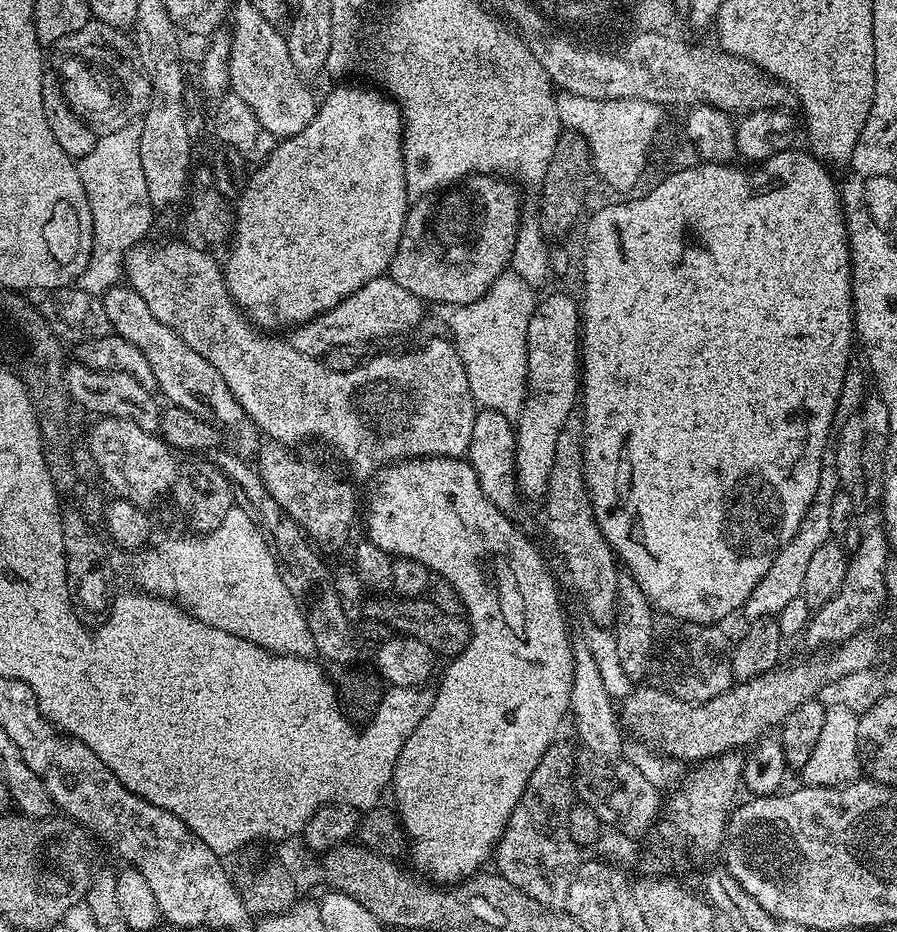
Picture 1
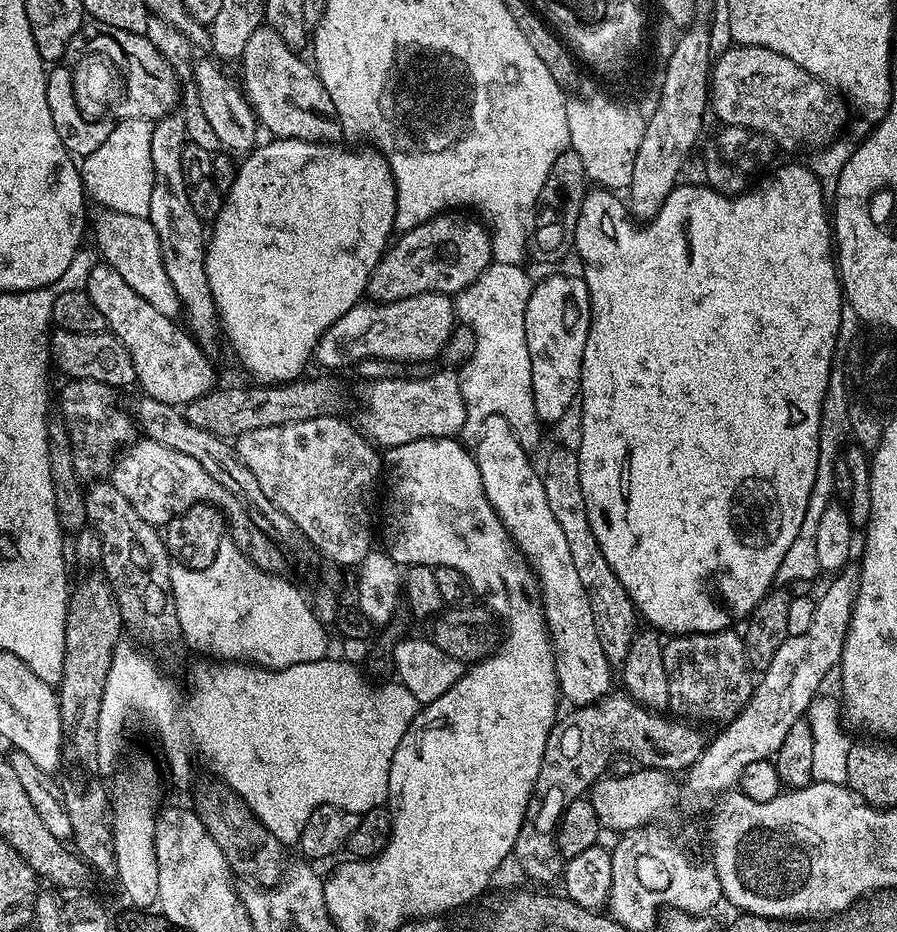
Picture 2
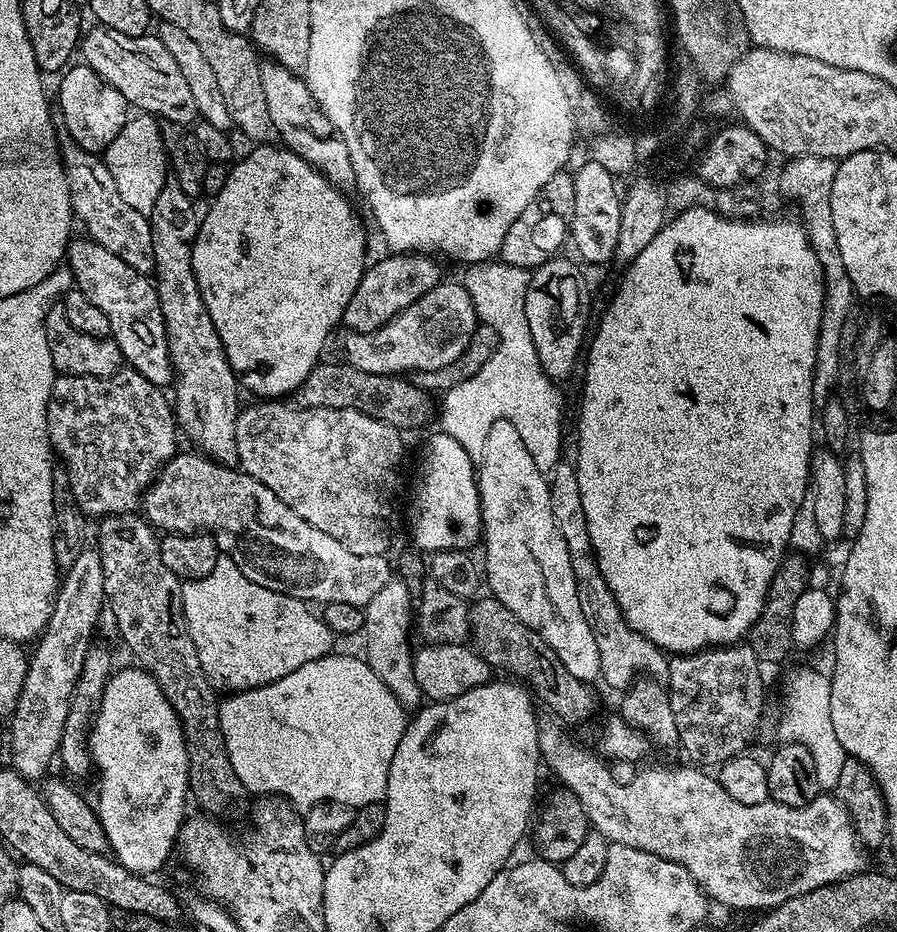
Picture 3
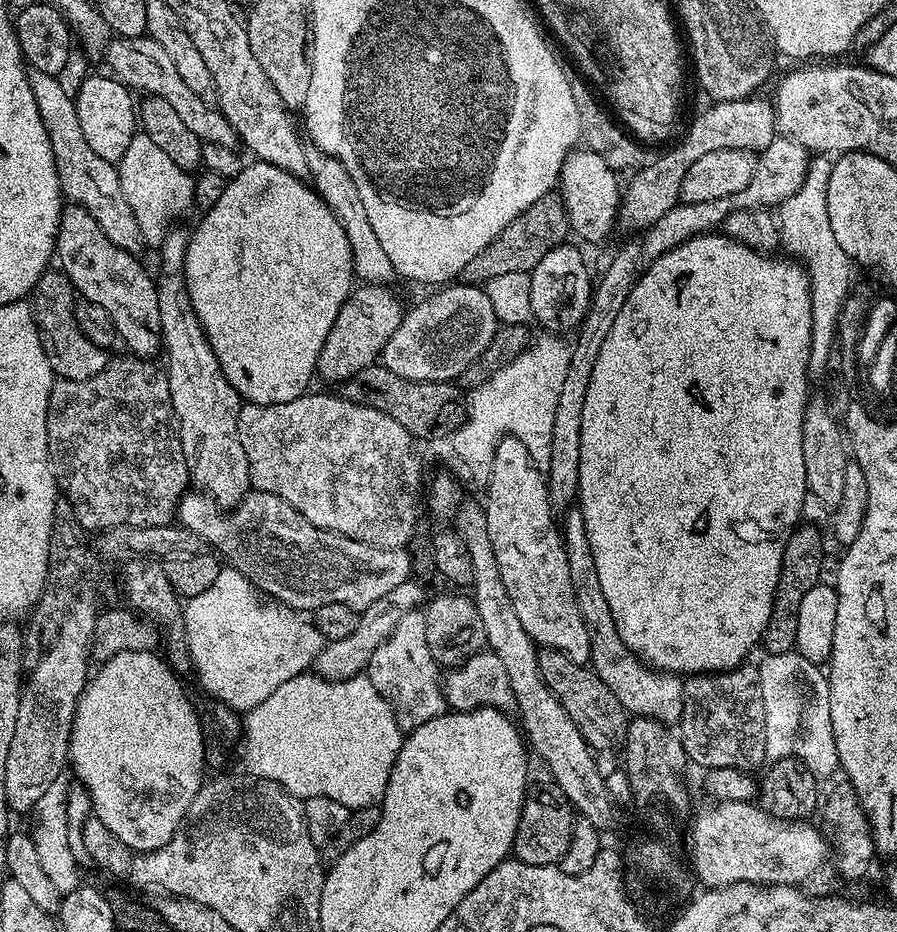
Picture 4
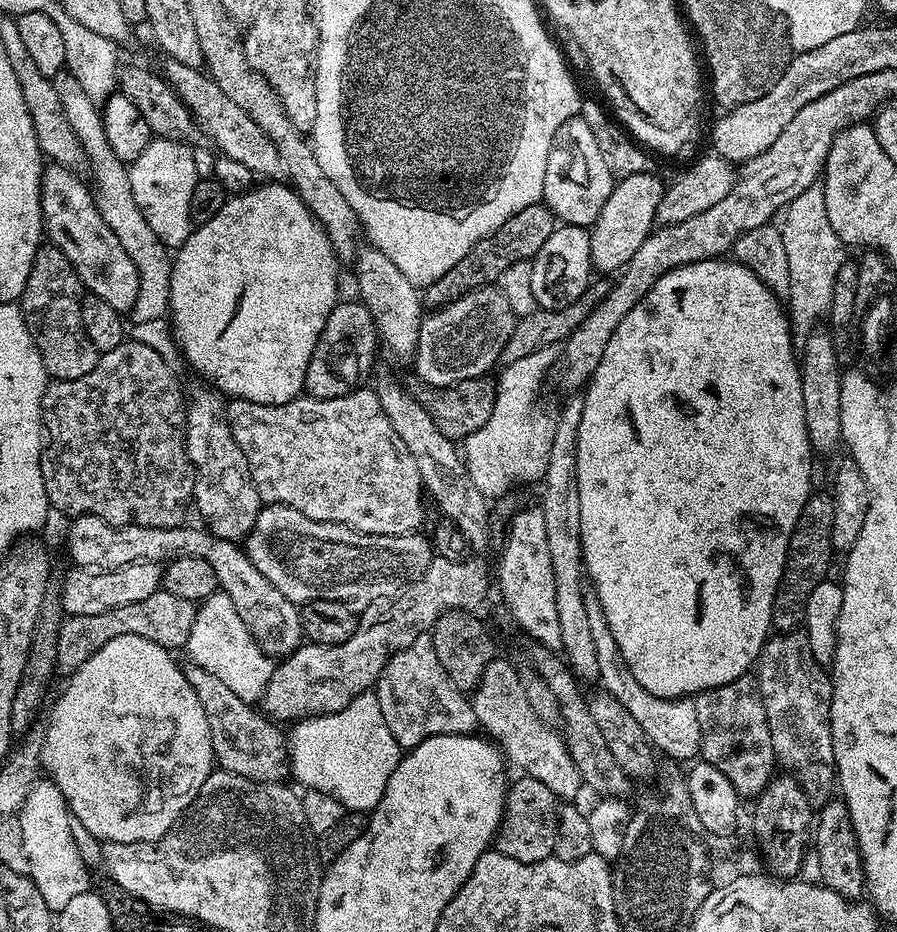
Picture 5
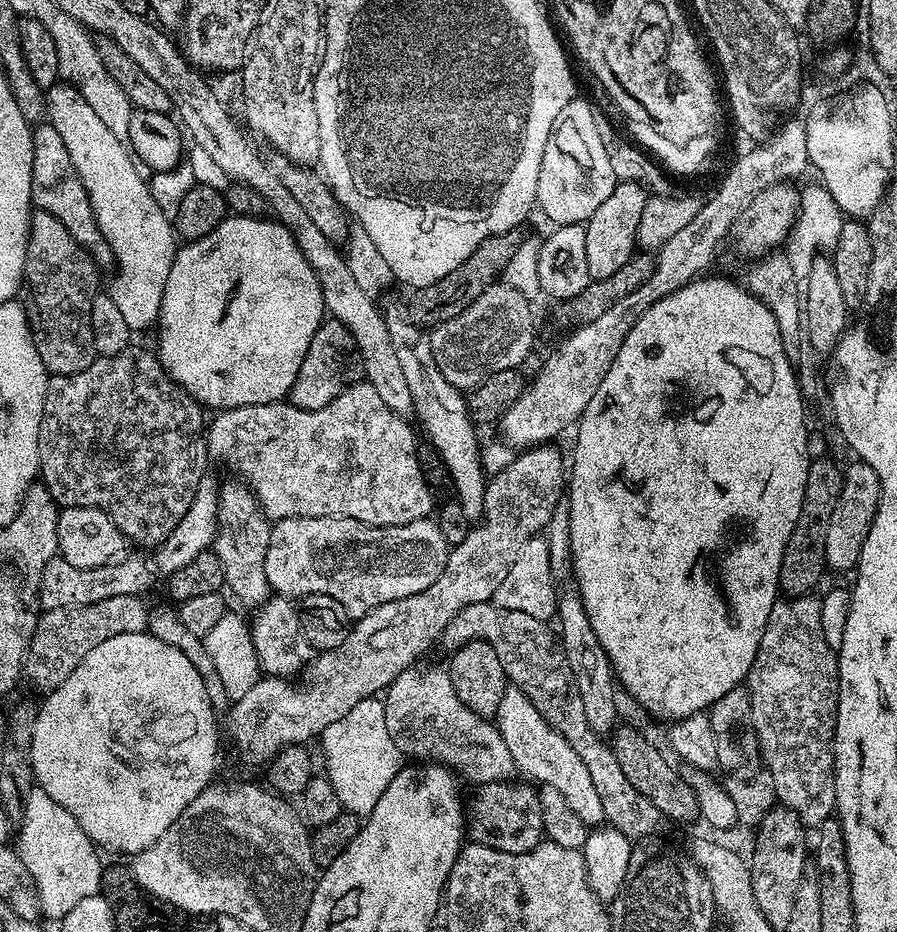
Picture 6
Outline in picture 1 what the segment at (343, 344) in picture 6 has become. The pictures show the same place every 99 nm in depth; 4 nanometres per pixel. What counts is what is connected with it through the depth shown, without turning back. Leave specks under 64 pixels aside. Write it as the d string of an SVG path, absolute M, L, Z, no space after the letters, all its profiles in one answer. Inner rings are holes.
M472 174L459 186L419 197L409 207L408 217L404 220L402 238L390 269L392 280L429 305L473 304L485 296L500 273L512 263L512 251L522 219L515 194L504 184L507 183L503 179L492 174Z

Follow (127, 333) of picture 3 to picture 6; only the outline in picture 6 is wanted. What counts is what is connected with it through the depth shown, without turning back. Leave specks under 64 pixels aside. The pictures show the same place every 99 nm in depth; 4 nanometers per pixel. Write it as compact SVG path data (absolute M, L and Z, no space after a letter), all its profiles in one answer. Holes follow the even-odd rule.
M40 122L32 129L34 142L34 166L32 167L32 203L37 209L46 214L54 214L66 230L74 238L74 242L82 245L92 256L92 261L98 266L111 265L113 256L111 246L103 237L101 230L96 225L94 210L91 209L90 198L82 184L78 170L74 168L73 159L62 142L62 136L52 123Z

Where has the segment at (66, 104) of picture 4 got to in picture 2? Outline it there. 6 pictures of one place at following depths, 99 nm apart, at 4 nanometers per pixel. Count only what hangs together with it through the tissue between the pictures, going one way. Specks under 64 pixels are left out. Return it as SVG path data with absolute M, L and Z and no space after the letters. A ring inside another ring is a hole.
M111 210L97 211L96 244L103 263L108 264L118 274L122 274L126 286L134 290L134 294L142 294L154 310L176 318L181 315L180 303L174 294L174 286L170 286L170 277L166 274L166 266L162 264L162 250L158 242L158 234L147 218L131 216Z

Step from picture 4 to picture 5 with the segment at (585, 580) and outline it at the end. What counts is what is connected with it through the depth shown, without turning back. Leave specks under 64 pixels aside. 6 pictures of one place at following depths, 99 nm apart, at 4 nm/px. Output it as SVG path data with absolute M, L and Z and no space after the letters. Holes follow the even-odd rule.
M585 591L584 601L590 631L594 637L594 651L598 657L599 687L626 706L627 712L631 713L631 717L642 726L646 739L657 753L665 752L672 760L695 761L700 756L702 740L695 699L667 700L650 694L650 690L646 690L642 682L638 682L638 678L630 674L622 658L622 650L618 650L618 642L614 642L614 634L610 634L610 622L606 622L606 614L602 614L602 606L598 602L595 591Z

